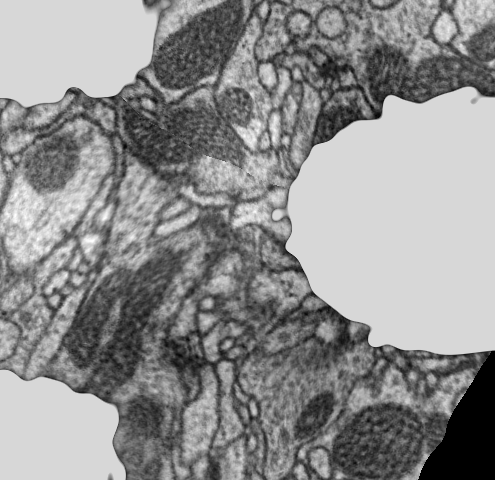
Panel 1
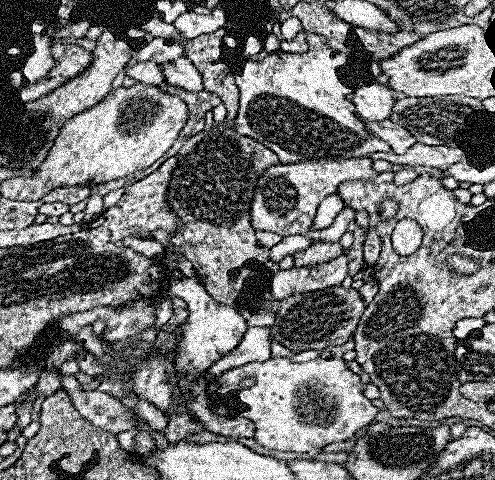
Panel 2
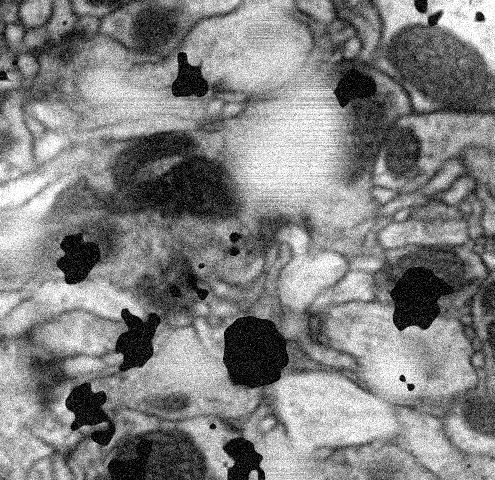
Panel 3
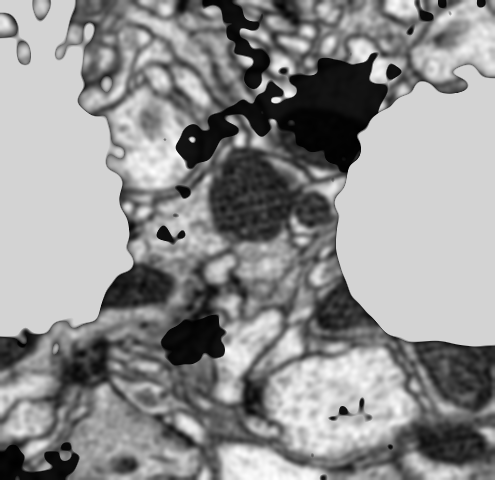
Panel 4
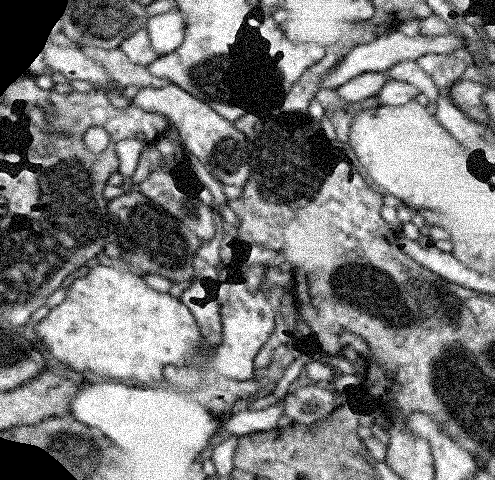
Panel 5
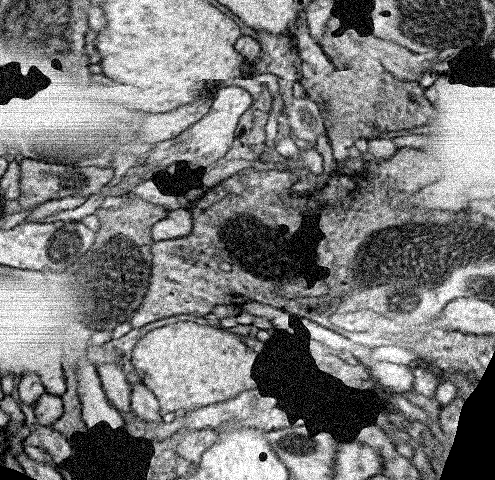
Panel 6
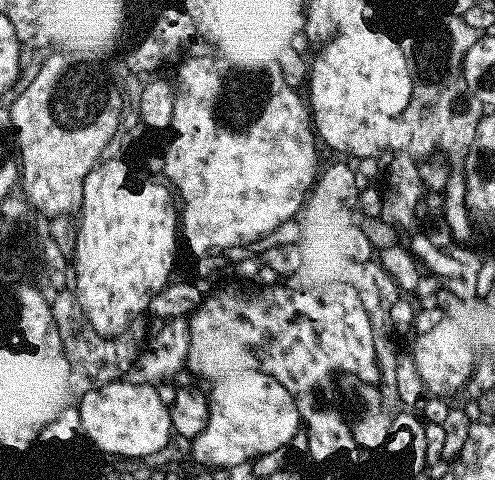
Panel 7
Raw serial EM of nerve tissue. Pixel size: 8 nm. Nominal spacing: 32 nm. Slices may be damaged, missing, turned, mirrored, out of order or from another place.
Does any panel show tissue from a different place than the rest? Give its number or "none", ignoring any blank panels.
7

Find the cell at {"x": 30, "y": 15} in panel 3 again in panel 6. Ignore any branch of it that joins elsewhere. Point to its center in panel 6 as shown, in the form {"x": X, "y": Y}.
{"x": 357, "y": 457}

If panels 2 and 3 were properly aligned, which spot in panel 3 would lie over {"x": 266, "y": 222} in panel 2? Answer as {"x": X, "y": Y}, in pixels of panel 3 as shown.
{"x": 384, "y": 180}

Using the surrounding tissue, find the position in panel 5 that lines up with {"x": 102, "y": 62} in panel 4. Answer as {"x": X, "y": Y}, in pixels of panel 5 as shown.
{"x": 476, "y": 99}

